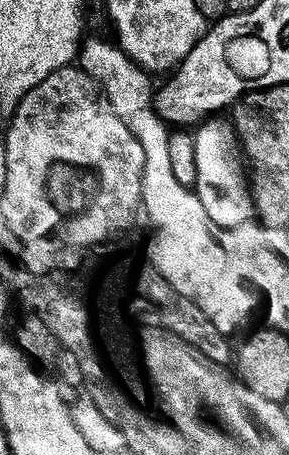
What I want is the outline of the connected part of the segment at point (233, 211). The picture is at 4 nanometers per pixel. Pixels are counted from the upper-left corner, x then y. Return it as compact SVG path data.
M221 116L210 117L196 127L193 139L197 169L195 191L199 200L202 201L207 216L210 217L214 226L221 226L223 229L246 225L255 214L253 195L249 192L247 170L243 165L243 155L239 149L232 121L225 119L224 122Z

